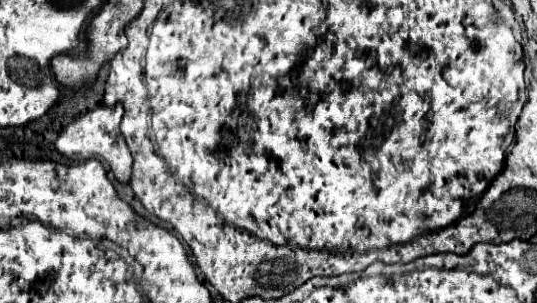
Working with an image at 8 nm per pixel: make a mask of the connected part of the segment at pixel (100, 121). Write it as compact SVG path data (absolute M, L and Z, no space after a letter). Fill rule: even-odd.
M116 103L114 107L96 107L92 111L88 111L86 115L82 115L80 119L76 119L74 123L70 123L64 133L54 141L54 149L68 157L70 161L86 161L86 159L104 159L110 163L112 171L114 171L114 177L120 181L120 183L128 183L130 179L130 169L132 169L132 157L128 153L128 147L122 139L122 133L120 133L120 121L124 117L124 105L122 103Z

